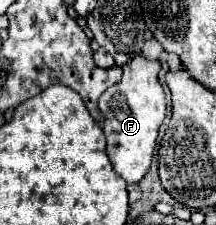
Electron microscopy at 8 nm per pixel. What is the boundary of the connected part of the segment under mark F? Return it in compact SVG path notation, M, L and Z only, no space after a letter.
M137 55L123 65L121 81L99 97L99 109L105 119L103 133L107 137L107 155L115 173L121 175L127 185L135 185L147 175L157 145L159 125L165 119L165 91L157 79L159 69L159 61L147 61L143 55Z

